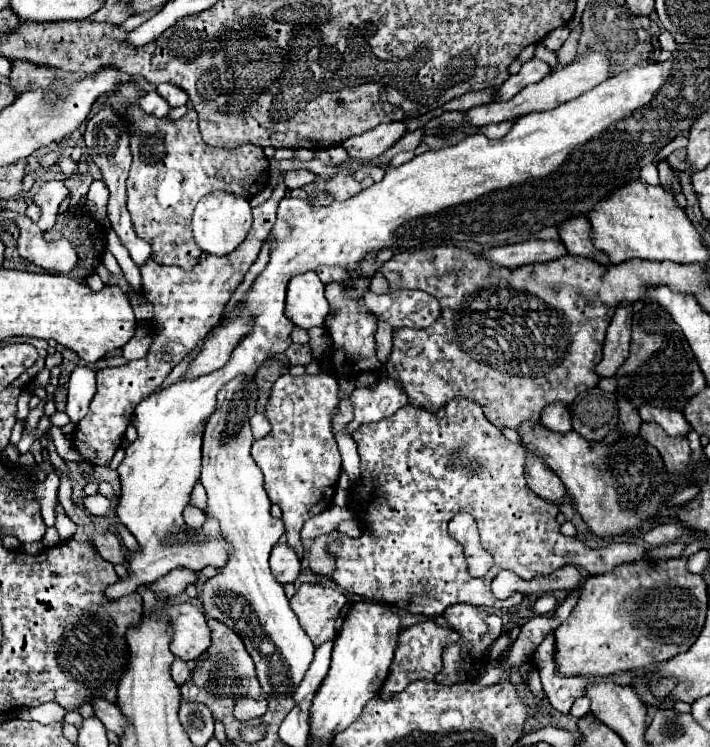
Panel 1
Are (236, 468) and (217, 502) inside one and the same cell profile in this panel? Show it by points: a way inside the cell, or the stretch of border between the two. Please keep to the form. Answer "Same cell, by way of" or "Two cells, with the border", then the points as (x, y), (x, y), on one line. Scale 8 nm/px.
Same cell, by way of (226, 483)

